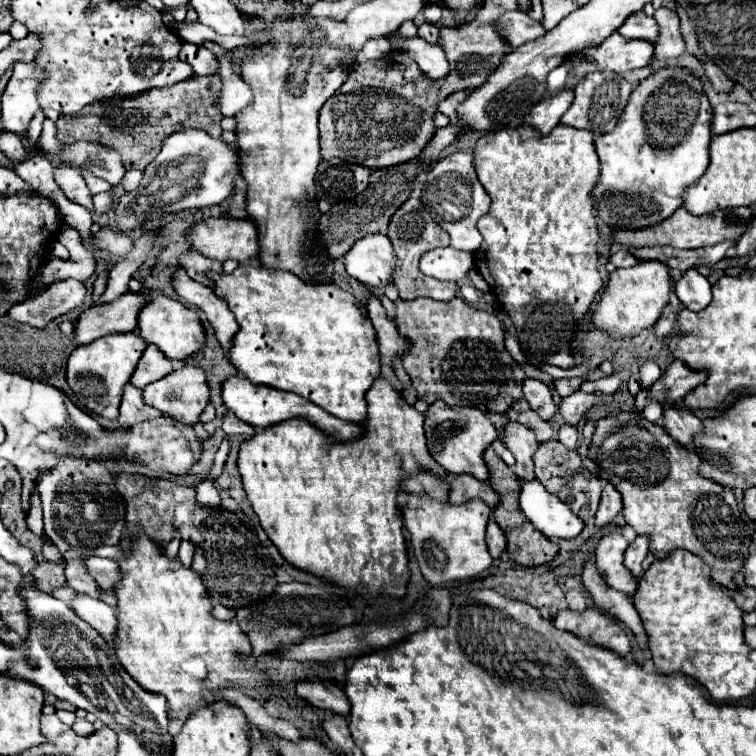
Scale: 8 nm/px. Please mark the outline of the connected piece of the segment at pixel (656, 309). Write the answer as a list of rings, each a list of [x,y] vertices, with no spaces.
[[[643,260],[631,268],[617,268],[611,272],[605,292],[593,312],[593,324],[617,338],[631,338],[645,328],[651,328],[665,304],[669,302],[669,294],[673,290],[673,274],[671,268],[659,260]]]

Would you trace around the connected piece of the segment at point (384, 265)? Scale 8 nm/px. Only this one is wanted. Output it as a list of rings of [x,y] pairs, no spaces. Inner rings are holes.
[[[385,234],[365,236],[345,254],[347,274],[373,288],[385,288],[393,278],[395,266],[397,256]]]

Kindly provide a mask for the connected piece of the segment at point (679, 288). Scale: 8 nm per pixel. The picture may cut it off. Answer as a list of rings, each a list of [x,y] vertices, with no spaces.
[[[687,270],[675,282],[675,294],[685,304],[685,308],[689,308],[691,312],[699,312],[711,302],[711,284],[697,270]]]

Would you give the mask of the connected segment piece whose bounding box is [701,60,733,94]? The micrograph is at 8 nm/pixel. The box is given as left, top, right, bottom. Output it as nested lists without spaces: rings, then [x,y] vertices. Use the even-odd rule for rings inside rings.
[[[701,60],[703,64],[703,70],[705,70],[705,76],[709,78],[709,82],[713,84],[713,88],[717,92],[725,92],[729,94],[733,90],[733,82],[727,78],[727,74],[715,64],[715,60]]]

